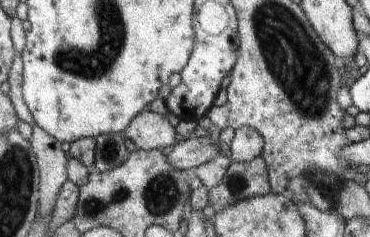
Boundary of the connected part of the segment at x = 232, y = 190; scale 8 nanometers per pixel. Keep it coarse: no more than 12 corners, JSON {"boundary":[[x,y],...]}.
{"boundary":[[265,161],[233,162],[208,192],[215,213],[271,194]]}

